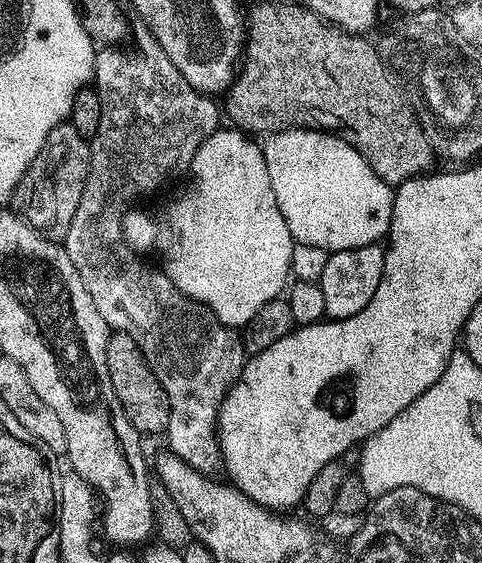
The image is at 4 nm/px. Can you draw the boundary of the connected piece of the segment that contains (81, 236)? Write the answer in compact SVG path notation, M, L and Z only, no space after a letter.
M146 24L135 25L132 28L132 40L134 36L138 43L135 52L121 52L123 49L118 46L102 46L94 54L92 84L100 98L100 130L89 141L88 178L64 247L68 258L72 258L72 266L76 266L80 274L80 282L84 282L84 290L92 294L92 302L96 302L96 310L100 310L100 318L104 318L107 329L132 334L152 374L156 374L160 386L164 386L170 407L164 436L170 443L167 444L169 451L182 460L198 462L206 452L205 444L215 443L218 409L222 407L227 390L242 375L242 366L248 359L242 349L242 337L227 324L221 324L202 304L176 290L161 267L149 268L142 261L145 259L123 240L122 218L126 200L156 191L169 178L170 172L185 173L189 169L198 147L218 131L220 108L210 101L213 99L207 93L195 90L188 78L172 66L168 54L164 54Z

